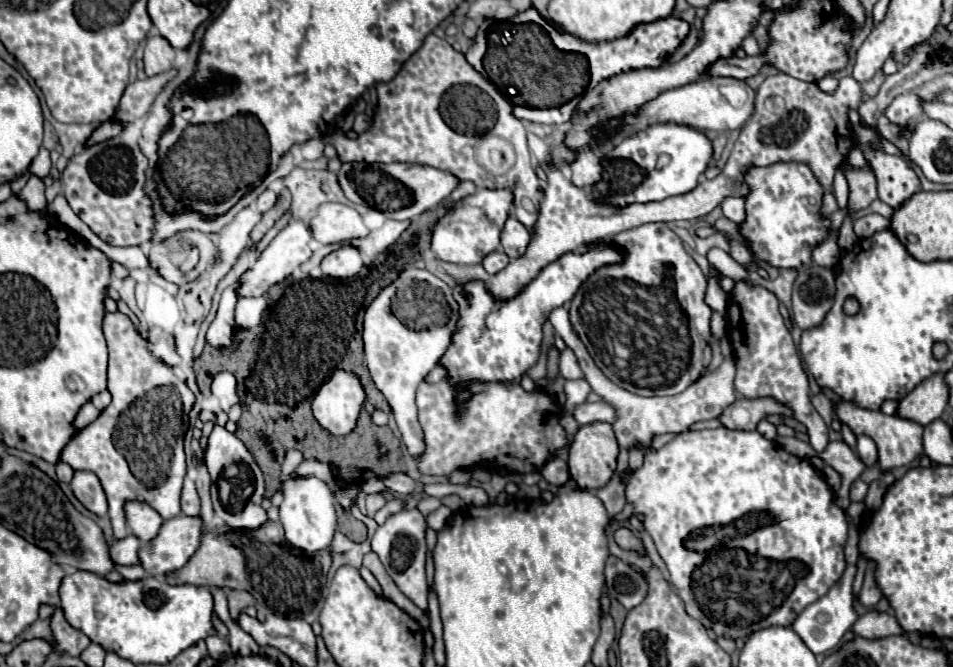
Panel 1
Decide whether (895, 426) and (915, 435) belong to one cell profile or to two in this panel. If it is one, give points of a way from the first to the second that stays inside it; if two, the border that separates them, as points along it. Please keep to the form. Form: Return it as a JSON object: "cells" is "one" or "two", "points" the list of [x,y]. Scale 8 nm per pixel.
{"cells":"one","points":[[906,432]]}

